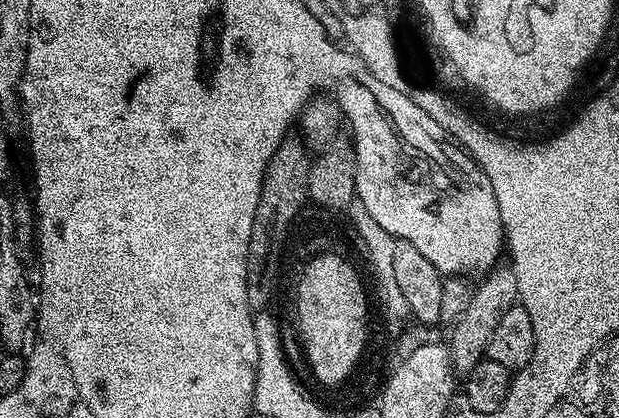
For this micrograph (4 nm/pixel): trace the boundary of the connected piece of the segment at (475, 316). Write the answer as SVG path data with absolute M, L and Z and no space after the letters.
M496 267L480 281L483 282L473 288L468 307L449 329L451 330L451 341L449 340L451 367L459 375L465 375L475 364L484 360L489 339L493 337L493 331L497 331L497 323L501 323L501 319L505 319L505 311L516 308L519 301L517 275L513 275L510 267Z

